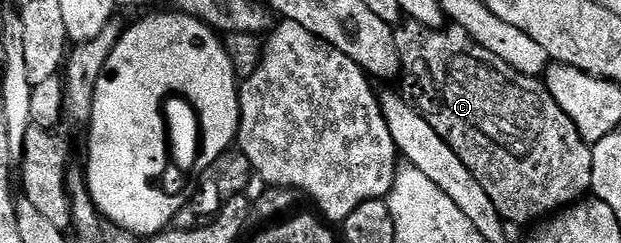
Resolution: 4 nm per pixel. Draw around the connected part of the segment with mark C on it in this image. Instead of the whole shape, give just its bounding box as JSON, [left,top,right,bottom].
[394,19,592,226]

